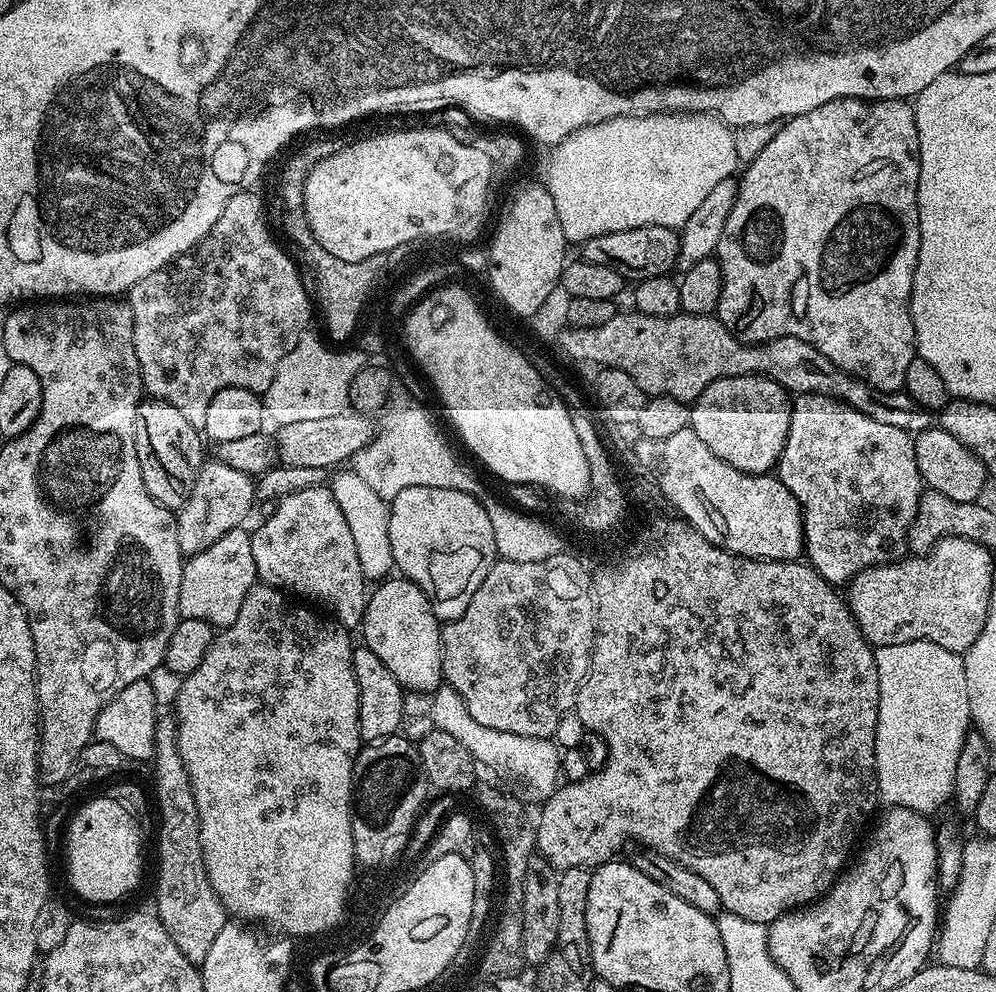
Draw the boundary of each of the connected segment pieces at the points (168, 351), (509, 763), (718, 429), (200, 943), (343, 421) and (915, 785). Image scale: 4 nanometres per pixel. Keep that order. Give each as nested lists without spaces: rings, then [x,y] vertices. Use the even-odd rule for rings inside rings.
[[[245,190],[234,198],[230,198],[226,210],[222,210],[222,214],[218,218],[218,222],[214,222],[210,234],[206,234],[206,238],[196,245],[194,254],[180,256],[177,260],[173,260],[168,267],[151,272],[146,278],[142,278],[142,282],[129,288],[126,293],[126,302],[134,314],[134,350],[138,354],[140,382],[143,391],[153,400],[165,400],[174,406],[186,418],[186,422],[190,422],[190,426],[195,428],[203,429],[206,422],[206,410],[210,407],[210,398],[214,398],[214,394],[218,394],[218,390],[241,388],[257,394],[267,392],[270,382],[274,382],[274,374],[278,370],[282,358],[286,358],[286,354],[290,354],[290,350],[294,350],[294,346],[300,341],[301,336],[305,335],[307,328],[304,327],[308,324],[308,315],[311,314],[312,308],[314,312],[309,289],[308,292],[304,289],[304,280],[300,277],[295,262],[276,245],[276,240],[272,237],[267,222],[264,221],[264,204],[255,196],[256,194],[255,191]]]
[[[447,682],[441,683],[431,693],[434,702],[434,729],[452,735],[476,759],[477,765],[497,768],[500,772],[513,772],[528,783],[528,788],[539,798],[547,798],[556,791],[562,780],[562,752],[555,739],[530,738],[522,734],[510,734],[502,730],[490,730],[490,726],[482,726],[482,722],[474,722],[470,710],[466,710],[466,702],[451,688]]]
[[[763,374],[750,376],[731,376],[730,378],[718,378],[718,382],[710,382],[706,390],[691,405],[691,428],[722,462],[734,466],[743,472],[749,472],[755,476],[763,476],[771,473],[780,462],[780,455],[786,446],[786,434],[790,430],[790,414],[792,413],[792,400],[789,393],[778,382],[768,379]]]
[[[161,715],[156,721],[156,729],[154,730],[154,765],[156,764],[156,802],[154,804],[160,807],[160,869],[156,872],[156,909],[155,915],[158,917],[160,924],[168,931],[170,938],[174,942],[174,946],[178,946],[178,950],[182,950],[182,954],[186,954],[186,958],[191,964],[199,966],[206,958],[206,954],[210,951],[210,945],[214,943],[214,938],[218,938],[218,934],[222,930],[222,926],[229,923],[230,917],[225,912],[222,902],[218,898],[218,894],[214,890],[214,886],[210,886],[210,878],[204,869],[204,855],[202,854],[202,842],[200,841],[200,815],[196,809],[194,802],[194,790],[190,782],[190,774],[186,770],[186,766],[182,762],[182,754],[178,750],[178,730],[176,729],[175,715]]]
[[[349,410],[349,411],[343,412],[342,414],[334,414],[334,418],[314,418],[310,422],[290,422],[289,424],[283,425],[283,427],[281,427],[279,431],[277,431],[280,433],[278,434],[275,433],[274,448],[275,448],[275,451],[278,453],[279,459],[283,461],[283,463],[289,464],[290,466],[314,466],[315,468],[332,470],[332,469],[335,469],[337,466],[340,466],[340,465],[335,466],[335,464],[340,464],[343,462],[343,460],[344,460],[344,463],[351,461],[352,457],[358,454],[358,450],[362,450],[369,444],[369,442],[372,441],[372,437],[374,435],[374,427],[372,428],[372,424],[368,420],[371,420],[371,419],[369,419],[367,415]]]
[[[915,640],[898,646],[882,646],[875,649],[878,666],[878,722],[876,723],[876,781],[880,791],[879,799],[893,808],[909,808],[921,814],[933,814],[940,804],[948,802],[954,790],[954,774],[958,770],[958,758],[962,758],[964,743],[973,727],[970,714],[970,698],[966,690],[966,666],[961,653],[951,652],[929,640]]]

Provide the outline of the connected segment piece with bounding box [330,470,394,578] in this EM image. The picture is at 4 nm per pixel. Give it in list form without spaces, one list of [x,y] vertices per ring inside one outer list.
[[[345,470],[345,472],[337,471],[336,477],[330,480],[330,487],[332,493],[334,494],[334,502],[338,502],[338,507],[342,509],[342,514],[346,514],[346,523],[350,526],[350,535],[354,538],[354,551],[358,554],[358,566],[362,566],[362,574],[365,578],[372,578],[372,576],[380,576],[376,578],[384,578],[389,575],[388,571],[393,571],[394,565],[392,563],[392,551],[390,550],[390,514],[388,513],[390,504],[389,501],[383,500],[378,494],[374,494],[374,490],[370,490],[370,485],[363,480],[363,478],[358,478],[358,474],[351,470]]]

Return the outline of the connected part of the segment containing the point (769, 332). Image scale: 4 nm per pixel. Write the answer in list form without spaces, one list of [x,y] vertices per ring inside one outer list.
[[[846,98],[845,100],[826,102],[826,106],[818,106],[818,110],[810,110],[806,114],[798,114],[790,120],[783,121],[780,124],[778,134],[774,134],[774,138],[770,138],[770,142],[766,142],[766,146],[762,146],[762,154],[758,154],[758,158],[747,161],[745,168],[748,169],[745,170],[744,177],[739,177],[738,180],[734,210],[730,210],[730,218],[726,218],[726,230],[722,230],[722,238],[718,242],[714,253],[715,259],[720,262],[720,269],[724,275],[722,294],[715,315],[726,326],[726,330],[730,330],[730,334],[744,341],[745,344],[764,344],[766,341],[776,340],[780,336],[793,336],[810,346],[814,346],[814,350],[826,354],[826,358],[830,358],[830,362],[834,362],[834,366],[838,366],[850,376],[856,376],[860,380],[864,380],[870,386],[877,388],[879,392],[901,391],[906,382],[906,370],[913,358],[918,355],[912,312],[908,308],[912,301],[912,279],[914,278],[914,270],[918,262],[918,250],[920,249],[920,223],[918,222],[918,198],[916,197],[918,194],[918,178],[920,177],[920,143],[918,142],[915,107],[908,100],[855,100],[854,98]]]

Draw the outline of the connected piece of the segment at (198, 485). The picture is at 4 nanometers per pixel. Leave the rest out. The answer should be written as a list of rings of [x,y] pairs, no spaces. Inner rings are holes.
[[[212,458],[200,468],[200,473],[187,489],[188,501],[175,513],[178,530],[178,546],[185,557],[206,550],[206,546],[214,546],[222,534],[241,527],[245,523],[252,504],[257,503],[256,485],[253,477],[242,474],[242,470],[234,470],[234,466],[226,466],[220,460]]]

